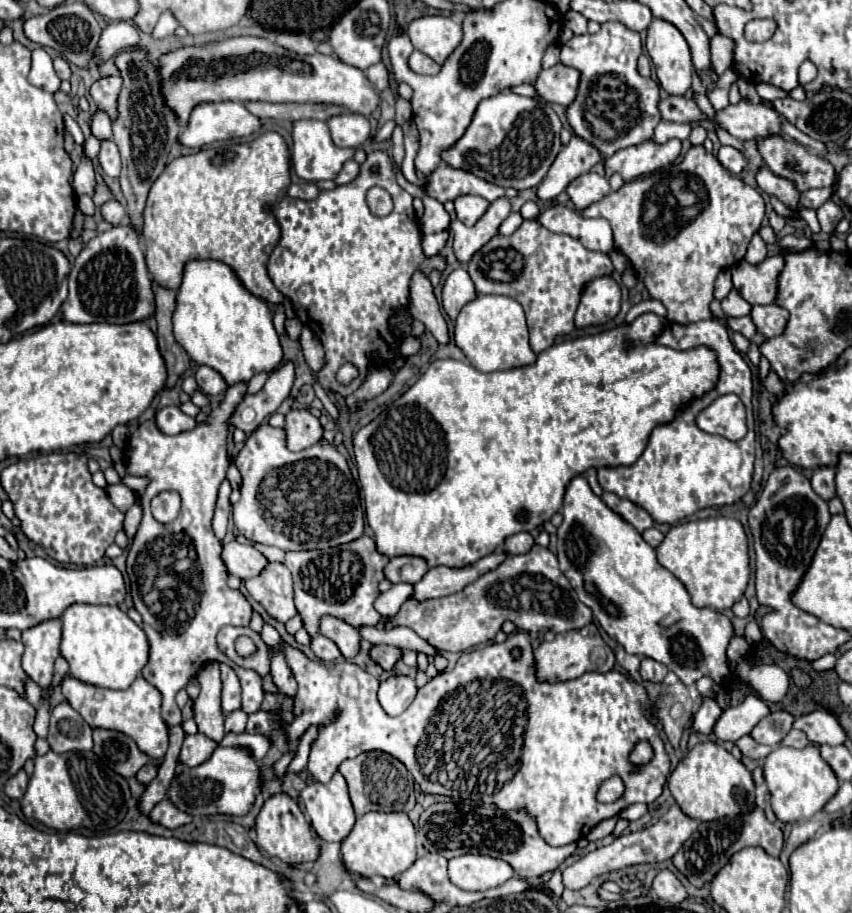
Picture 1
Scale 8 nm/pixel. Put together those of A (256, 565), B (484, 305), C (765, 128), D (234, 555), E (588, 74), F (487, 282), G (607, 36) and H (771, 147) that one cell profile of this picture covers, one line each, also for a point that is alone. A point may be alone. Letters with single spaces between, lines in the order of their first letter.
A D
B
C
E G
F
H

